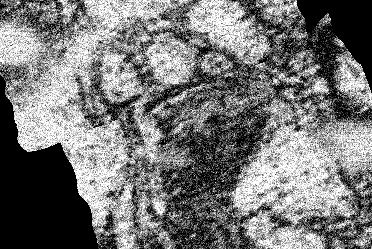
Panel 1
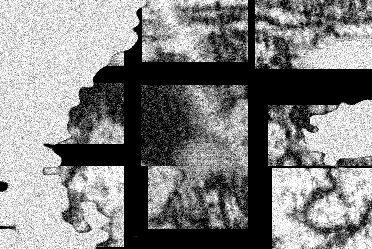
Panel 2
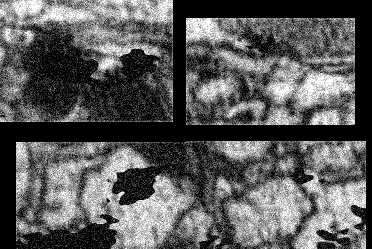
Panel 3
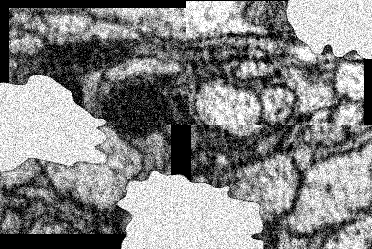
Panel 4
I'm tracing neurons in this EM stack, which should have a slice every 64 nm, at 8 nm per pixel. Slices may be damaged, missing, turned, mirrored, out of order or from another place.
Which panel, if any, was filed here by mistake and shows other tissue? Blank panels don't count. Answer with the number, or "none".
none

